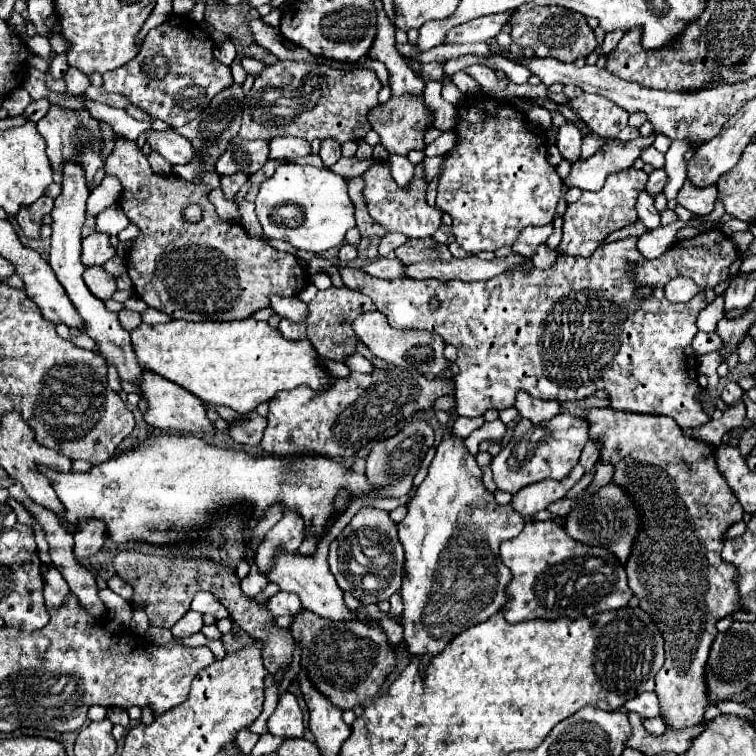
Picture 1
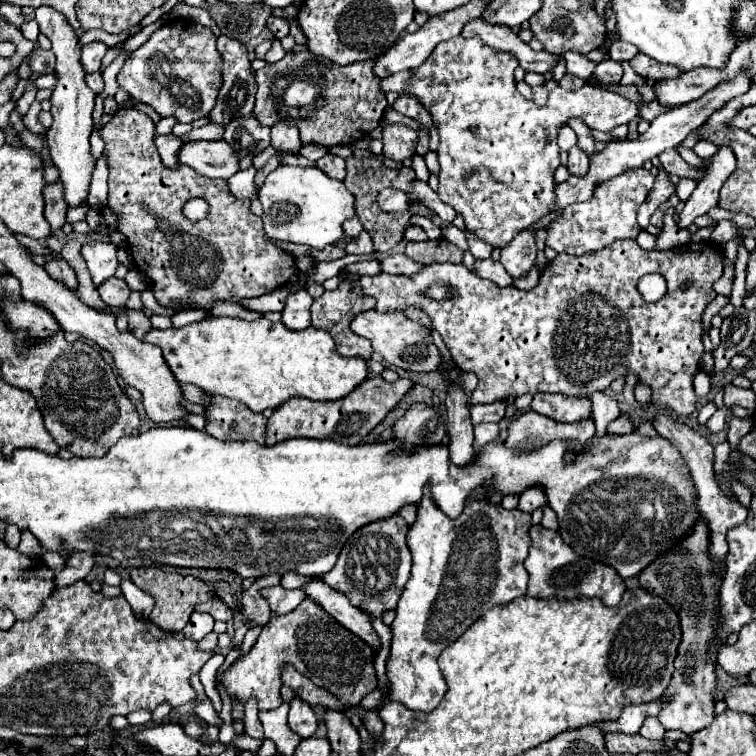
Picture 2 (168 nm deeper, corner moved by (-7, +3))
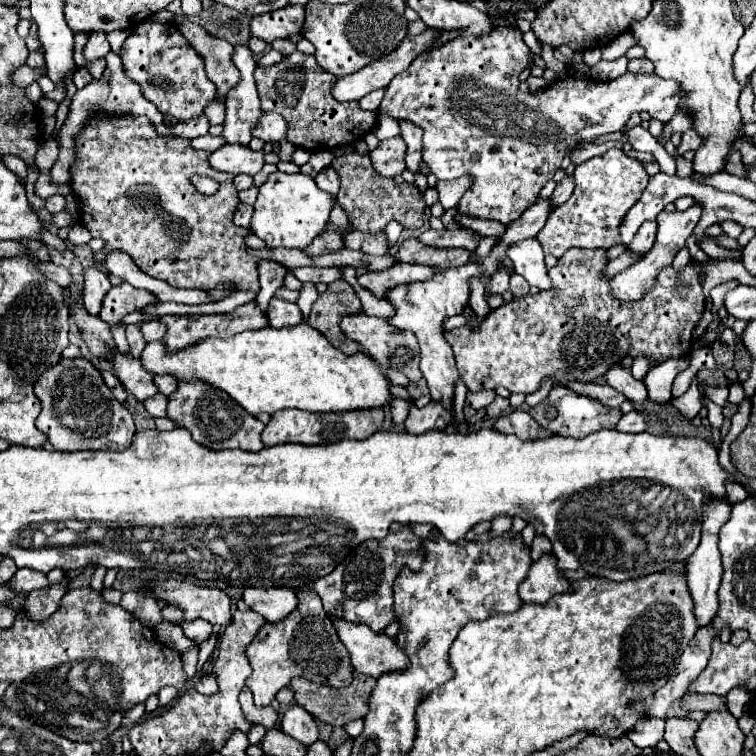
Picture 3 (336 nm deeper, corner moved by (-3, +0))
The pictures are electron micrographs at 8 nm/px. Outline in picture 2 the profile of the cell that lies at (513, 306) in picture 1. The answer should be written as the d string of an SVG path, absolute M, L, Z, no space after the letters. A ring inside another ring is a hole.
M624 239L580 257L560 253L546 265L540 283L528 293L514 285L502 289L488 279L480 279L464 265L454 263L424 265L420 273L410 277L386 273L360 277L360 283L364 293L376 299L376 309L382 313L418 305L432 317L432 327L442 335L456 365L478 377L478 387L470 395L472 405L516 399L524 393L564 393L586 397L596 391L606 391L616 377L632 373L652 389L652 405L656 409L690 415L696 409L692 377L704 355L700 317L706 305L716 297L712 283L722 277L722 269L722 251L714 241L688 243L670 251L644 251L634 239ZM648 273L660 273L668 285L666 295L656 303L646 303L636 289L638 279ZM686 281L690 281L692 287L684 291L680 285ZM430 285L450 285L454 295L446 301L428 299L424 297L424 291Z

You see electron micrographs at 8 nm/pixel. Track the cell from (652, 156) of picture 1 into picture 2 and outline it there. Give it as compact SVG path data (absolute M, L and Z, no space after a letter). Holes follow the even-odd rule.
M668 149L668 151L660 153L658 159L660 159L664 171L668 171L668 173L672 173L672 175L678 175L678 177L688 177L688 179L700 181L700 177L704 177L704 173L706 173L706 169L702 169L702 167L696 169L696 167L688 165L688 163L678 155L676 149Z

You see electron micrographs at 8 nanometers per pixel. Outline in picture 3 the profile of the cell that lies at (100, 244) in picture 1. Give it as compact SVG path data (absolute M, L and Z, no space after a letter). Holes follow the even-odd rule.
M94 264L94 266L86 266L82 276L84 276L84 298L82 298L82 304L84 304L84 308L90 314L98 314L102 298L112 288L112 284L108 280L108 274L102 270L102 266Z

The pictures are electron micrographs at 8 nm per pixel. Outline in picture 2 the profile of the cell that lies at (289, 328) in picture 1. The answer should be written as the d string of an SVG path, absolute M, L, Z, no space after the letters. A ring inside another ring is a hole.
M304 289L290 293L282 309L282 323L294 331L306 329L310 325L310 305L312 297Z

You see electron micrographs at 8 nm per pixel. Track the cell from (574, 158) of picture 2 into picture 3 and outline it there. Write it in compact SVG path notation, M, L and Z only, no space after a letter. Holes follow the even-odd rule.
M566 176L562 182L558 182L558 186L556 186L554 194L552 194L552 206L556 208L558 204L564 204L570 198L570 194L574 192L574 188L576 188L574 176Z

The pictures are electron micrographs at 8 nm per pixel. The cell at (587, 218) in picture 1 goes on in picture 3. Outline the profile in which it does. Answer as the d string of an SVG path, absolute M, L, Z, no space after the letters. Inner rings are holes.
M612 148L602 156L594 156L574 170L576 192L568 202L560 204L548 218L546 226L538 232L538 242L546 254L560 258L572 246L576 248L610 248L620 244L620 224L626 212L640 200L640 194L648 186L648 172L644 166L626 156L622 150Z

